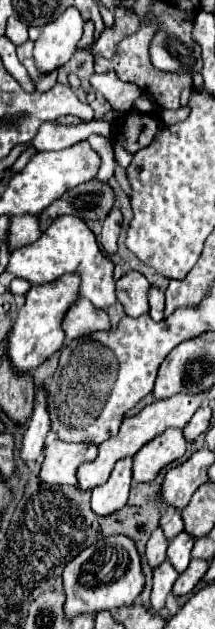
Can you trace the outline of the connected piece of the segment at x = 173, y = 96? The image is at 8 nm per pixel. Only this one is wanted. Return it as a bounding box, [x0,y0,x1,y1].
[94,16,192,110]

